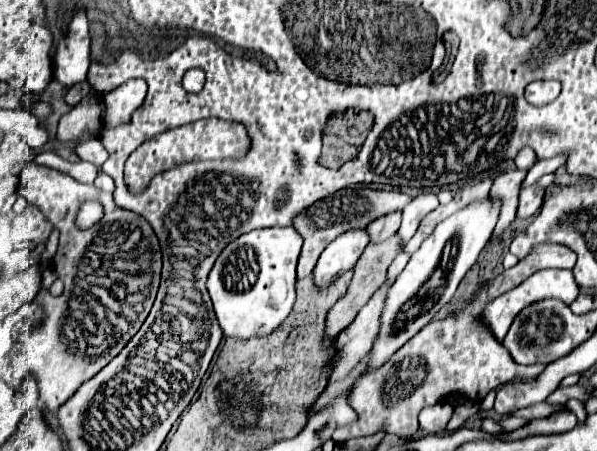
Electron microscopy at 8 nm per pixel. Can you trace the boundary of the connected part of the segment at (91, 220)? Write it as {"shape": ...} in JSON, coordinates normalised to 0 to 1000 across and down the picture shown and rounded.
{"shape":[[[141,448],[127,475],[127,501],[134,510],[154,506],[161,492],[168,492],[174,479],[174,461],[164,448]]]}

